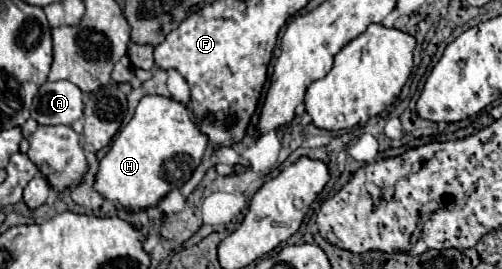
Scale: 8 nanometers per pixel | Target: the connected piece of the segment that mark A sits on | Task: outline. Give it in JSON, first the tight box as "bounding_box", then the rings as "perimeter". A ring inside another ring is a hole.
{"bounding_box":[31,80,83,124],"perimeter":[[[69,80],[45,82],[33,98],[31,118],[39,124],[73,124],[83,114],[83,92]]]}

